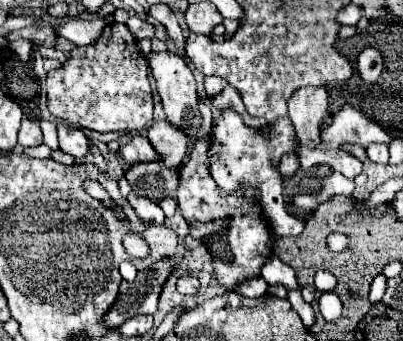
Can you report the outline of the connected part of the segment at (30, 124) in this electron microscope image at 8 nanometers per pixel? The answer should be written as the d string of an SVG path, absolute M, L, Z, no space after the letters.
M23 118L21 130L19 130L19 144L21 146L39 146L43 142L43 134L37 120Z

